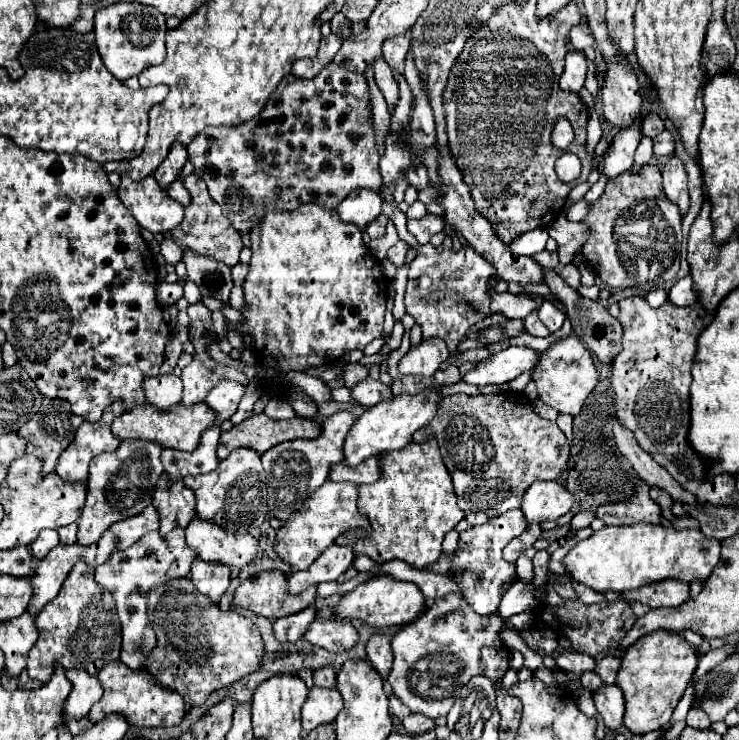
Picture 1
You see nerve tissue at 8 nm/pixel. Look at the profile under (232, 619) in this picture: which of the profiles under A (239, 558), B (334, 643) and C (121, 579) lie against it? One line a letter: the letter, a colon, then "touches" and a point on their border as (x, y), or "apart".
A: apart
B: apart
C: touches (147, 615)

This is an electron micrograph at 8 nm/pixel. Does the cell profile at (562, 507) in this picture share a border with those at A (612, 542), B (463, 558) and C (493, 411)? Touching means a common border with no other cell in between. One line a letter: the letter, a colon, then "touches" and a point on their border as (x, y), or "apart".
A: apart
B: touches (524, 516)
C: touches (530, 487)

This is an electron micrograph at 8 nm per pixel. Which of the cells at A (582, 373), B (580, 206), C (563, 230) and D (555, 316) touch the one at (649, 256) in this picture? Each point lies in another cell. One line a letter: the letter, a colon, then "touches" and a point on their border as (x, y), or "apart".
A: apart
B: touches (587, 213)
C: touches (589, 232)
D: apart

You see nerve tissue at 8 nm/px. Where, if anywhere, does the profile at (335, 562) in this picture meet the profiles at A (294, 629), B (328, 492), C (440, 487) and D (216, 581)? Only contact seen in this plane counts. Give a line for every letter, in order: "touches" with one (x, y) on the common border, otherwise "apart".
A: apart
B: touches (314, 560)
C: touches (347, 544)
D: apart

